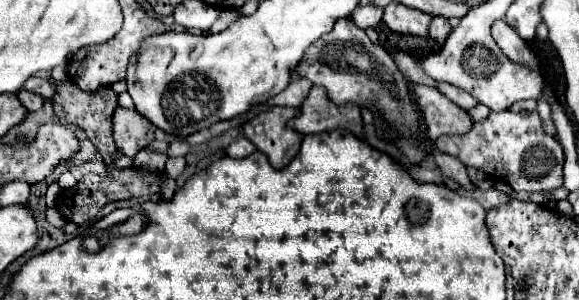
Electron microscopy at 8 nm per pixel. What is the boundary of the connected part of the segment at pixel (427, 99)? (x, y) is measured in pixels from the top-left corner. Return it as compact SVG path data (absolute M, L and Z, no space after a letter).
M413 86L419 104L423 106L425 120L429 126L429 138L435 142L439 136L445 134L465 134L473 128L473 120L467 110L453 104L447 96L443 96L437 88L429 86Z

